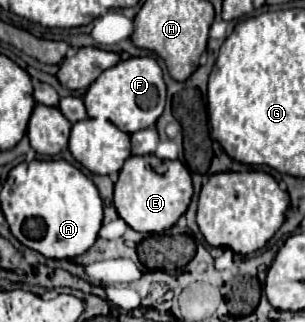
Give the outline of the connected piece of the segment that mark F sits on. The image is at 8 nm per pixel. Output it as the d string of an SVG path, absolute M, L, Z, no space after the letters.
M130 57L116 63L112 69L100 73L100 77L88 87L84 105L88 117L106 117L124 133L136 133L138 129L154 127L164 111L166 87L162 69L152 57Z

